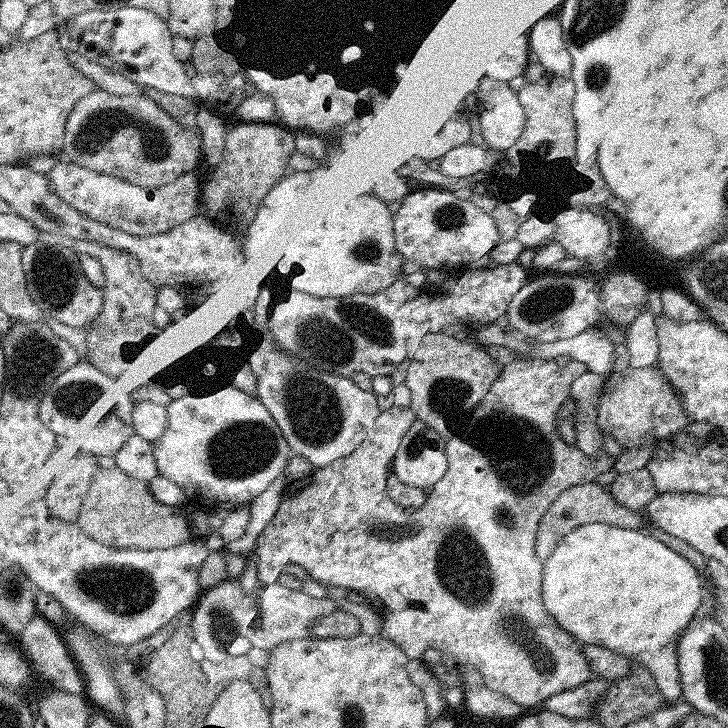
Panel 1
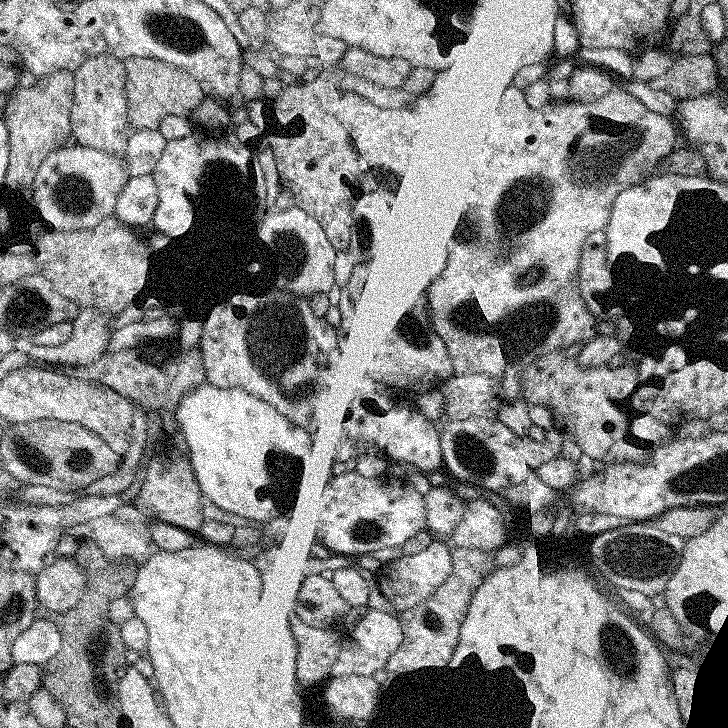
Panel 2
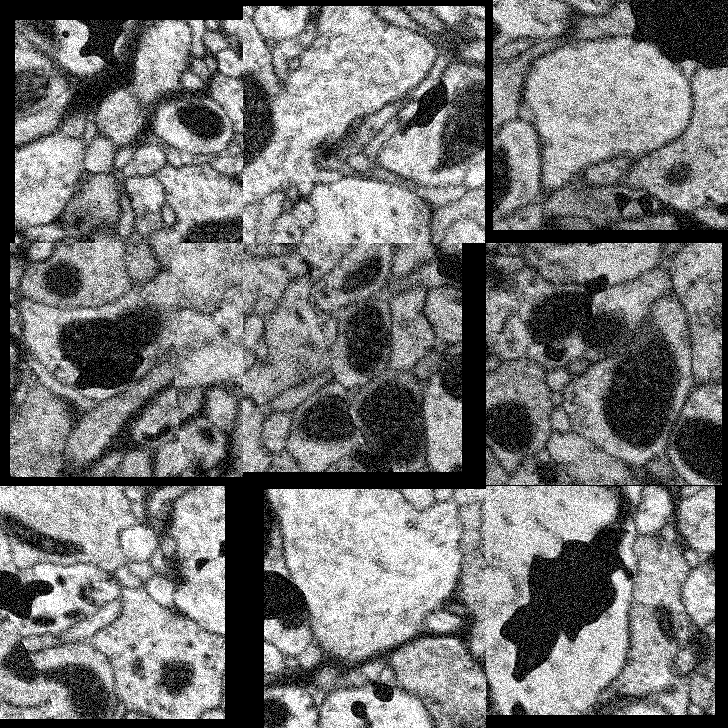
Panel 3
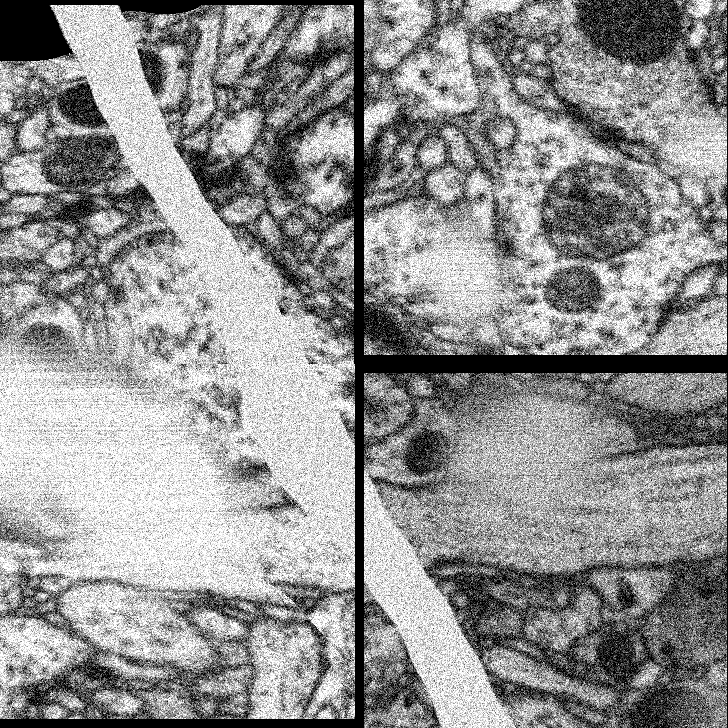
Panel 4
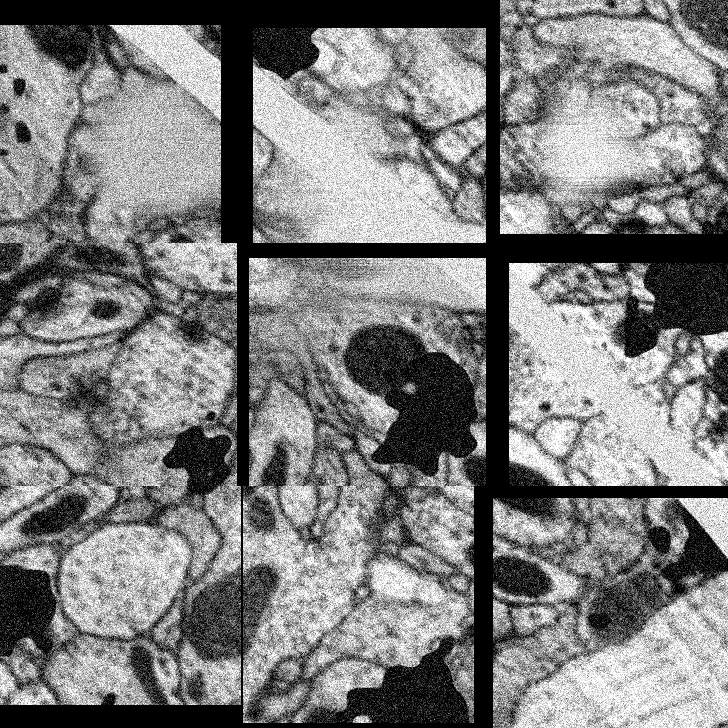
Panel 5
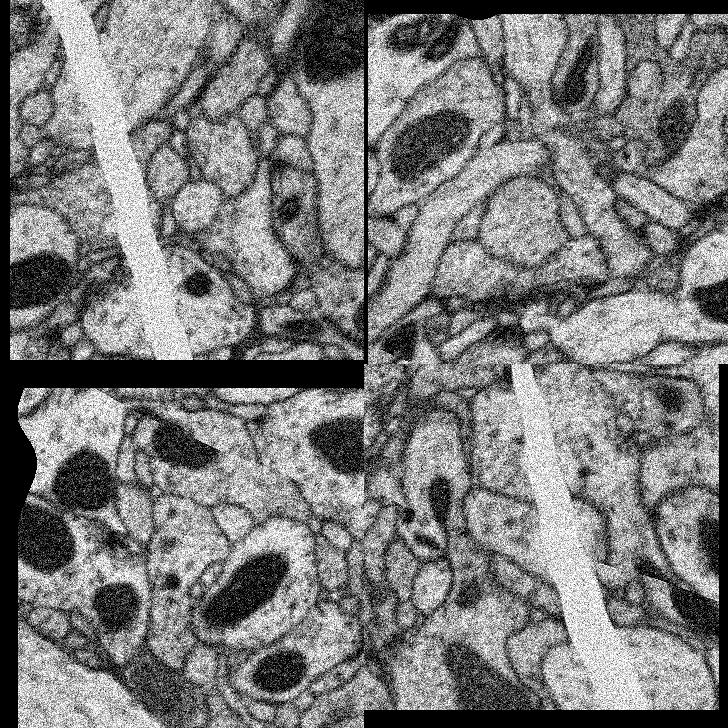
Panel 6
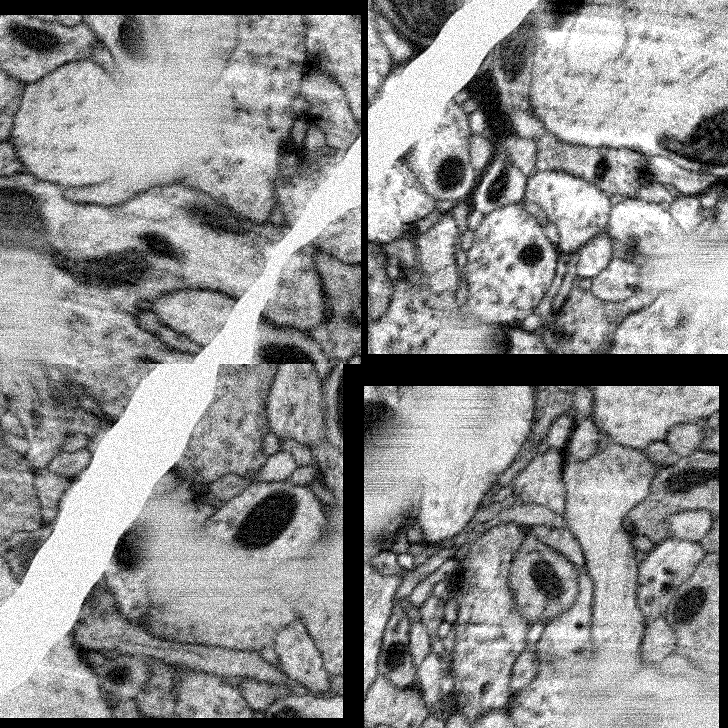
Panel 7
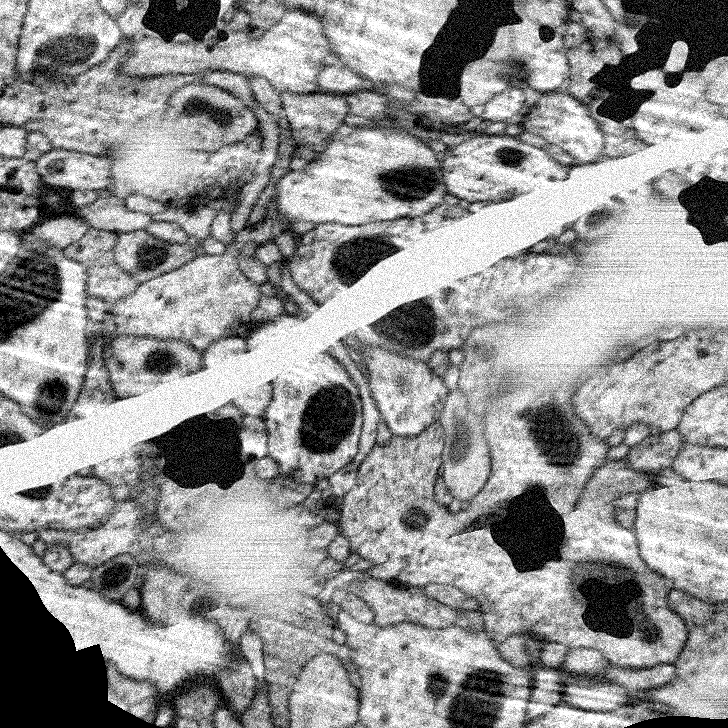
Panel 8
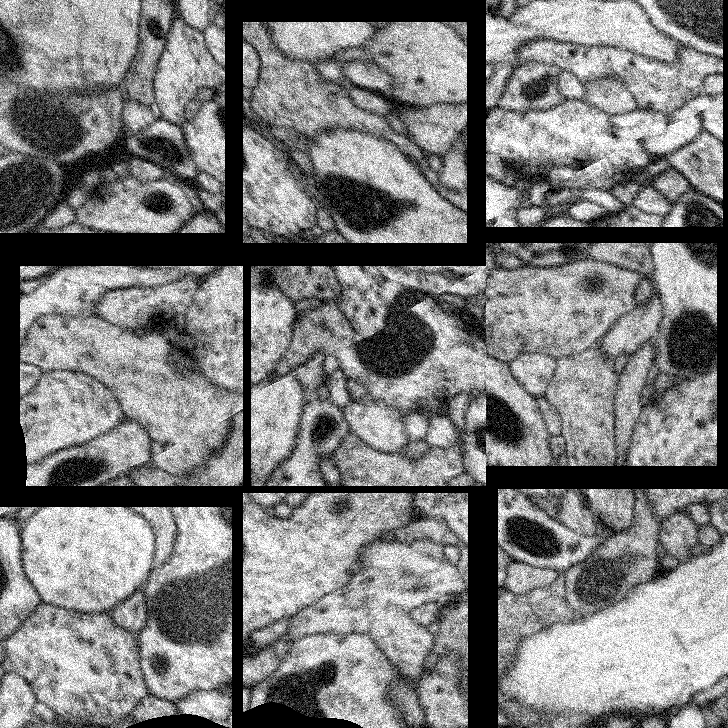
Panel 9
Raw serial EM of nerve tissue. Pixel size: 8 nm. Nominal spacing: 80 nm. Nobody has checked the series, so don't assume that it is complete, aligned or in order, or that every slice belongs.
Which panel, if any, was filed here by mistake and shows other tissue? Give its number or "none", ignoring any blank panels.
4

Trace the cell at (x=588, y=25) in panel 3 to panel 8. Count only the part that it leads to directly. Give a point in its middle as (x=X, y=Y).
(x=613, y=480)

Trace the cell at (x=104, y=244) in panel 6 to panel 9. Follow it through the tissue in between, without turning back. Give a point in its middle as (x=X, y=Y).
(x=293, y=95)

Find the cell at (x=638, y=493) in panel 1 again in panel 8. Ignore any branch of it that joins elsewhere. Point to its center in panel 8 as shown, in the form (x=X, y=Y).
(x=656, y=453)

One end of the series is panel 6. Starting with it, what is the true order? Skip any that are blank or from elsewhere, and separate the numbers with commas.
6, 5, 9, 7, 8, 2, 1, 3

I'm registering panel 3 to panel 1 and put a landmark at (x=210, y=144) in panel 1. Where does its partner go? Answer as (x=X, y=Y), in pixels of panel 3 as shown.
(x=485, y=651)

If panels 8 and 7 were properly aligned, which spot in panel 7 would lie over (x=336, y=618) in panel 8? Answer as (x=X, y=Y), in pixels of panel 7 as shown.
(x=13, y=448)

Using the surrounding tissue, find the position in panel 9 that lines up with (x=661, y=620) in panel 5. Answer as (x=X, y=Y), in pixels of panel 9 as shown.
(x=647, y=591)

